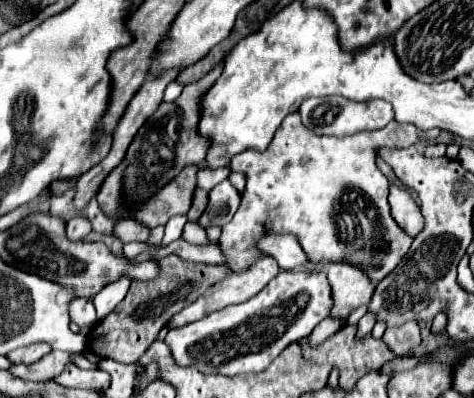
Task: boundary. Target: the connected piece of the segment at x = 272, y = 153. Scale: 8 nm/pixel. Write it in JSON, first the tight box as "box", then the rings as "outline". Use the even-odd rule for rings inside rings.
{"box":[218,112,412,282],"outline":[[[294,112],[292,116],[286,116],[286,118],[282,120],[280,128],[278,128],[276,134],[274,134],[272,144],[270,144],[264,152],[258,152],[258,150],[244,150],[244,152],[236,154],[236,156],[232,158],[232,172],[244,172],[244,174],[246,174],[246,178],[248,178],[248,182],[246,182],[246,192],[242,194],[242,204],[240,204],[236,216],[222,228],[222,236],[220,236],[220,242],[218,242],[220,248],[222,248],[222,250],[226,252],[226,256],[228,256],[230,264],[232,264],[232,270],[234,270],[234,272],[240,272],[240,270],[248,268],[248,264],[252,264],[256,258],[262,256],[262,252],[254,246],[254,242],[256,242],[260,236],[270,234],[270,232],[286,232],[286,234],[292,234],[292,236],[296,236],[296,238],[300,240],[300,244],[302,244],[306,256],[308,256],[312,262],[330,264],[330,262],[334,262],[334,260],[344,260],[344,262],[350,262],[350,264],[362,268],[374,282],[380,282],[384,276],[388,276],[388,274],[396,268],[396,264],[400,264],[400,260],[404,258],[404,254],[408,252],[408,248],[410,248],[410,244],[412,244],[412,238],[410,238],[402,228],[398,228],[396,222],[394,222],[394,218],[390,216],[390,206],[388,206],[388,180],[386,180],[386,176],[376,168],[374,148],[376,148],[378,144],[400,146],[400,142],[402,142],[402,130],[396,126],[396,122],[392,122],[388,128],[390,128],[390,130],[358,132],[358,134],[342,136],[342,138],[338,138],[338,136],[318,136],[318,134],[310,132],[308,128],[304,128],[304,124],[300,122],[300,114]],[[388,132],[394,134],[392,140],[386,138]]]}

